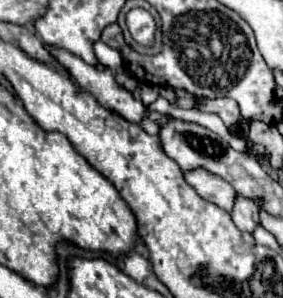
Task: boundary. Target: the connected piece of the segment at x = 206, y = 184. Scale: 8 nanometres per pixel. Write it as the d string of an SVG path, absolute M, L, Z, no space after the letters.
M194 170L194 172L184 172L186 180L196 188L196 192L206 198L208 202L224 208L230 212L236 202L236 190L222 178L214 178L214 174L206 174L206 170Z

